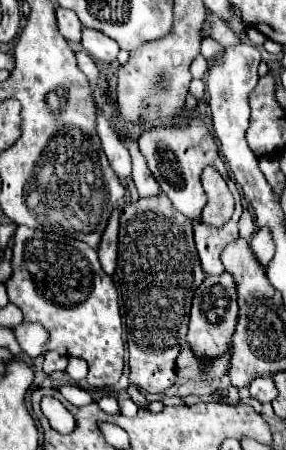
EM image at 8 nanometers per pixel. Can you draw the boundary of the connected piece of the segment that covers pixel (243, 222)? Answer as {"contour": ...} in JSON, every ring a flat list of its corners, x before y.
{"contour":[[243,211,241,219,239,219,239,237,249,241,255,231,257,231,257,225,253,225,253,215,249,211]]}

